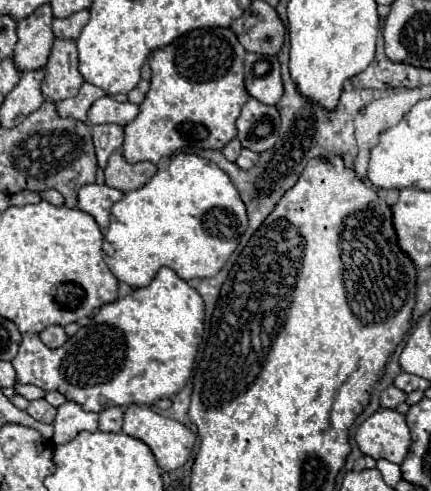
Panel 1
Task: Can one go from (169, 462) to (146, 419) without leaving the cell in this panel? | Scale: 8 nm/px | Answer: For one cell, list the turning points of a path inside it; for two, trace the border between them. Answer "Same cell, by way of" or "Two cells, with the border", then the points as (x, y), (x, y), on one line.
Same cell, by way of (168, 436)

